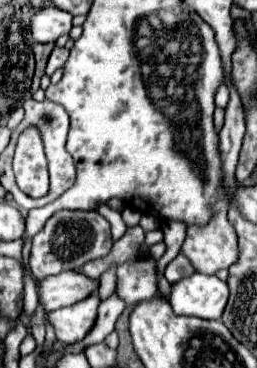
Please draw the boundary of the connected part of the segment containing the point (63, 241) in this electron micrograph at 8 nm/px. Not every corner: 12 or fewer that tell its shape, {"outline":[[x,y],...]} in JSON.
{"outline":[[58,211],[34,237],[30,267],[46,279],[112,249],[96,211]]}

